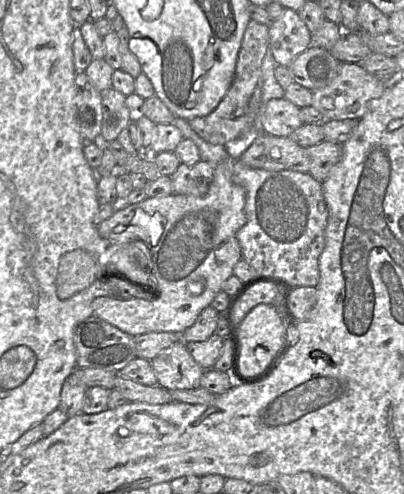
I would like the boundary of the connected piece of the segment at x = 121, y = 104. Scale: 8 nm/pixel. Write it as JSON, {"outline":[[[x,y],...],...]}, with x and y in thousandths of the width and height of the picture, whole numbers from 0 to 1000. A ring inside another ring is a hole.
{"outline":[[[282,178],[250,186],[252,196],[252,259],[250,289],[290,283],[300,265],[322,249],[312,194]]]}

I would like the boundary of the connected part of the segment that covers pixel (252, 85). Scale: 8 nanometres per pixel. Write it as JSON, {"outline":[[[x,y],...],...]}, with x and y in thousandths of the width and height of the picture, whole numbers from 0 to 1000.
{"outline":[[[619,40],[589,107],[577,164],[537,217],[510,235],[465,243],[470,257],[510,287],[557,294],[629,255],[641,255],[649,204],[649,123],[666,95],[666,53]]]}

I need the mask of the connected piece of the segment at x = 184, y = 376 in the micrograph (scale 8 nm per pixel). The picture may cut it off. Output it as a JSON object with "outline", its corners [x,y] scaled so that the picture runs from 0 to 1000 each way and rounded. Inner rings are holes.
{"outline":[[[453,688],[436,690],[374,729],[391,779],[413,789],[498,783],[505,747],[480,729]]]}

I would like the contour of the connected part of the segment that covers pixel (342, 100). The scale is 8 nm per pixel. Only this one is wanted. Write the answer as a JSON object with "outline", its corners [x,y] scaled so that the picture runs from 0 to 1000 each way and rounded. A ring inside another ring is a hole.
{"outline":[[[847,126],[834,154],[822,166],[775,184],[772,215],[804,243],[889,243],[906,227],[911,209],[938,198],[960,170],[911,148],[894,130]]]}

